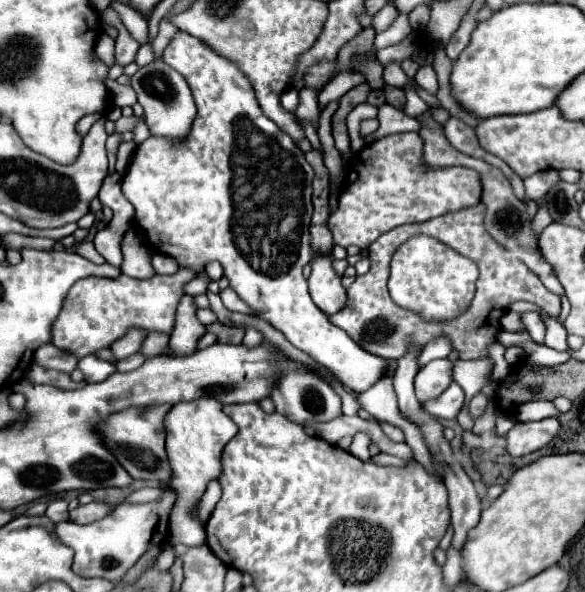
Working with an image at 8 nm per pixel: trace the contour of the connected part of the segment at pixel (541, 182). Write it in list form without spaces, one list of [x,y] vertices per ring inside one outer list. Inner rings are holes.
[[[555,169],[539,171],[539,173],[535,173],[535,175],[531,175],[531,177],[525,179],[527,197],[535,199],[535,201],[541,201],[541,199],[545,199],[547,191],[551,189],[551,185],[557,185],[559,181],[561,181],[559,171],[555,171]]]

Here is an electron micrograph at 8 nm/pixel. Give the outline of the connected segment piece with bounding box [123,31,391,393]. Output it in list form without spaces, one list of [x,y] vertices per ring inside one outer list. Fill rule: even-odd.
[[[177,31],[165,47],[163,61],[179,71],[189,83],[197,105],[197,119],[193,123],[191,137],[187,137],[183,145],[173,145],[161,137],[149,137],[135,149],[129,171],[123,179],[123,195],[135,207],[137,225],[145,231],[157,251],[173,257],[179,265],[195,269],[197,273],[203,271],[207,261],[217,259],[223,265],[223,275],[229,279],[231,289],[251,309],[255,309],[261,319],[285,333],[295,347],[327,367],[347,389],[353,389],[355,393],[367,391],[385,377],[391,361],[367,353],[343,329],[335,327],[311,301],[307,281],[303,277],[303,267],[313,259],[309,243],[313,167],[307,163],[295,141],[263,115],[263,109],[255,101],[251,83],[243,73],[239,73],[239,65],[219,57],[219,53],[203,45],[203,41],[183,31]]]

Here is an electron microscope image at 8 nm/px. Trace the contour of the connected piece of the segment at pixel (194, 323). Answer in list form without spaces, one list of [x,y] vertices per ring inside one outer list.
[[[185,295],[179,301],[177,313],[175,313],[175,327],[171,331],[171,339],[169,339],[169,351],[173,355],[191,355],[197,351],[197,343],[199,339],[205,335],[205,325],[197,321],[195,317],[195,303],[193,297]]]

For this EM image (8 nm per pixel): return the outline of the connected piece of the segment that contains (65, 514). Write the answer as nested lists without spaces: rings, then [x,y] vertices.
[[[55,499],[49,503],[47,507],[47,513],[45,513],[53,523],[59,523],[59,521],[67,521],[69,519],[69,509],[67,509],[67,501],[65,499]]]

